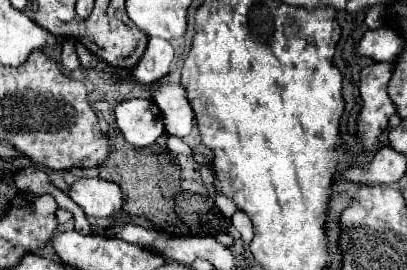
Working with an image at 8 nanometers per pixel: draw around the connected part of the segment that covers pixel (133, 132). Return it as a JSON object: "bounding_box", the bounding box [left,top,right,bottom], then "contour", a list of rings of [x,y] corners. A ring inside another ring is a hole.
{"bounding_box":[116,98,164,148],"contour":[[[148,98],[124,100],[116,106],[116,122],[128,144],[136,148],[152,146],[164,132],[162,112]]]}

